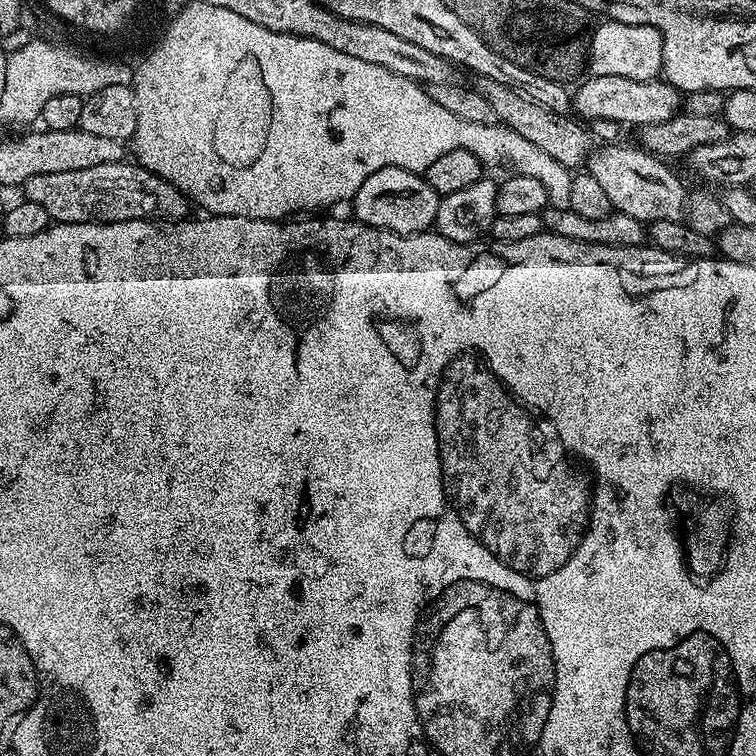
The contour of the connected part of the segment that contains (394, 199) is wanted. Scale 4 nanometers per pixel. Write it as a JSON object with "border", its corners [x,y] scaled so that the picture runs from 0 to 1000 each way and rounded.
{"border":[[[507,222],[479,246],[474,246],[470,259],[463,266],[470,290],[492,302],[503,302],[508,307],[525,307],[529,312],[545,312],[550,307],[567,306],[577,295],[582,259],[553,228],[536,222]]]}

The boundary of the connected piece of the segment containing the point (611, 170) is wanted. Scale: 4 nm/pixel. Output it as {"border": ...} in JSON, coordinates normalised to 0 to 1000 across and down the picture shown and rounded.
{"border":[[[816,188],[790,194],[775,217],[776,228],[795,243],[811,276],[853,294],[901,290],[907,263],[903,241],[878,218],[882,216],[874,208],[861,206],[845,193],[824,196],[823,192]]]}

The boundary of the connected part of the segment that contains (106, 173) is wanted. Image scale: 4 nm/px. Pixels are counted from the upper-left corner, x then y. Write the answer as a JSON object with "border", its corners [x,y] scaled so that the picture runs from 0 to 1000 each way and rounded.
{"border":[[[179,214],[119,220],[119,225],[82,225],[82,230],[45,230],[45,235],[34,235],[29,254],[36,269],[57,272],[65,292],[77,296],[149,296],[168,291],[231,294],[245,290],[251,274],[241,251]]]}

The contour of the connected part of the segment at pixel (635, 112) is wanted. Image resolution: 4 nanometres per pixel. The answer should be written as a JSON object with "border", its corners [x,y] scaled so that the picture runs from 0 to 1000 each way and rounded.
{"border":[[[779,99],[776,104],[778,107],[767,118],[761,118],[757,140],[761,152],[778,161],[806,159],[821,167],[864,164],[892,156],[902,143],[902,124],[877,103],[840,106],[839,103]]]}

